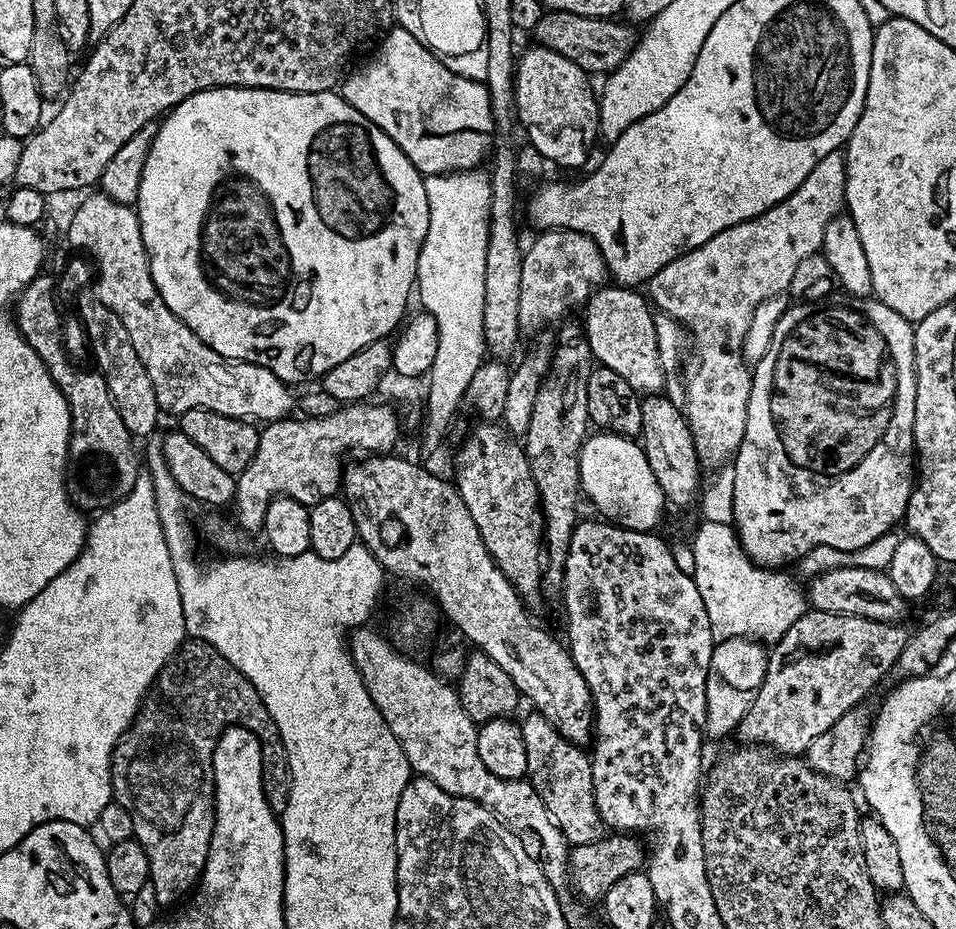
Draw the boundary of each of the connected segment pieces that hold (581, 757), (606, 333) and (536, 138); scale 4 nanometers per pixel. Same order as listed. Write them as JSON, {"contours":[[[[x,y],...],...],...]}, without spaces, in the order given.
{"contours":[[[[529,711],[525,720],[519,721],[522,742],[526,744],[526,766],[529,784],[534,786],[542,806],[562,830],[569,845],[589,844],[601,840],[606,834],[604,820],[596,810],[592,794],[592,761],[589,753],[579,744],[571,744],[541,712]]],[[[617,284],[602,286],[588,297],[584,314],[584,339],[591,348],[593,359],[601,367],[621,374],[638,393],[660,394],[665,391],[666,369],[658,354],[656,316],[653,305],[646,299],[643,291]]],[[[533,45],[532,48],[521,51],[521,54],[517,57],[516,64],[516,77],[515,82],[515,115],[517,121],[522,125],[527,126],[528,136],[526,136],[527,141],[532,144],[540,154],[551,163],[556,162],[560,166],[566,168],[576,168],[582,165],[586,160],[586,152],[589,150],[590,146],[593,144],[594,140],[599,137],[599,101],[595,92],[595,89],[590,84],[591,77],[589,73],[584,72],[580,66],[571,62],[565,55],[558,54],[557,51],[550,50],[549,48],[542,47],[540,45]]]]}

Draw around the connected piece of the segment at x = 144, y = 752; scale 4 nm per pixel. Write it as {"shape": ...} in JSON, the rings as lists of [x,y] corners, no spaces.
{"shape":[[[189,639],[181,644],[175,656],[168,661],[168,665],[161,670],[156,681],[148,689],[148,694],[144,697],[144,702],[141,704],[140,709],[137,710],[136,717],[132,719],[131,726],[120,737],[119,742],[116,743],[116,749],[112,752],[112,791],[114,800],[115,803],[126,806],[126,810],[130,810],[130,814],[134,818],[132,834],[142,846],[142,850],[146,850],[146,858],[150,858],[150,882],[154,886],[154,894],[160,906],[172,904],[175,900],[181,899],[180,901],[183,901],[195,889],[200,875],[204,873],[206,858],[208,857],[208,843],[212,837],[214,822],[216,821],[216,791],[212,781],[212,755],[222,730],[229,728],[232,724],[241,724],[243,728],[248,728],[255,734],[256,739],[260,741],[261,756],[264,759],[264,797],[268,800],[273,812],[277,814],[283,812],[288,801],[288,791],[292,785],[292,778],[288,774],[288,755],[284,752],[284,743],[280,741],[276,723],[270,718],[270,714],[266,710],[256,687],[235,666],[230,662],[226,662],[226,658],[218,655],[211,644],[204,644],[201,640]]]}

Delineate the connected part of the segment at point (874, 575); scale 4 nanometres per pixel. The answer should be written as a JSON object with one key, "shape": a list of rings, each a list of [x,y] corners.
{"shape":[[[862,566],[830,569],[811,577],[812,584],[806,588],[807,603],[815,611],[829,612],[839,616],[861,616],[871,620],[899,621],[901,597],[894,590],[894,582],[886,579],[878,569],[863,569]]]}

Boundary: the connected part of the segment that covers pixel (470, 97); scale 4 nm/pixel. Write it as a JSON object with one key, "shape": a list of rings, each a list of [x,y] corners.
{"shape":[[[391,28],[383,33],[380,49],[361,68],[353,67],[343,77],[338,88],[340,95],[358,110],[358,114],[370,118],[374,126],[381,128],[424,176],[443,176],[445,172],[465,172],[468,168],[481,167],[494,148],[494,121],[487,87],[479,79],[471,80],[451,72],[444,65],[447,63],[413,29],[412,33],[408,28]]]}

